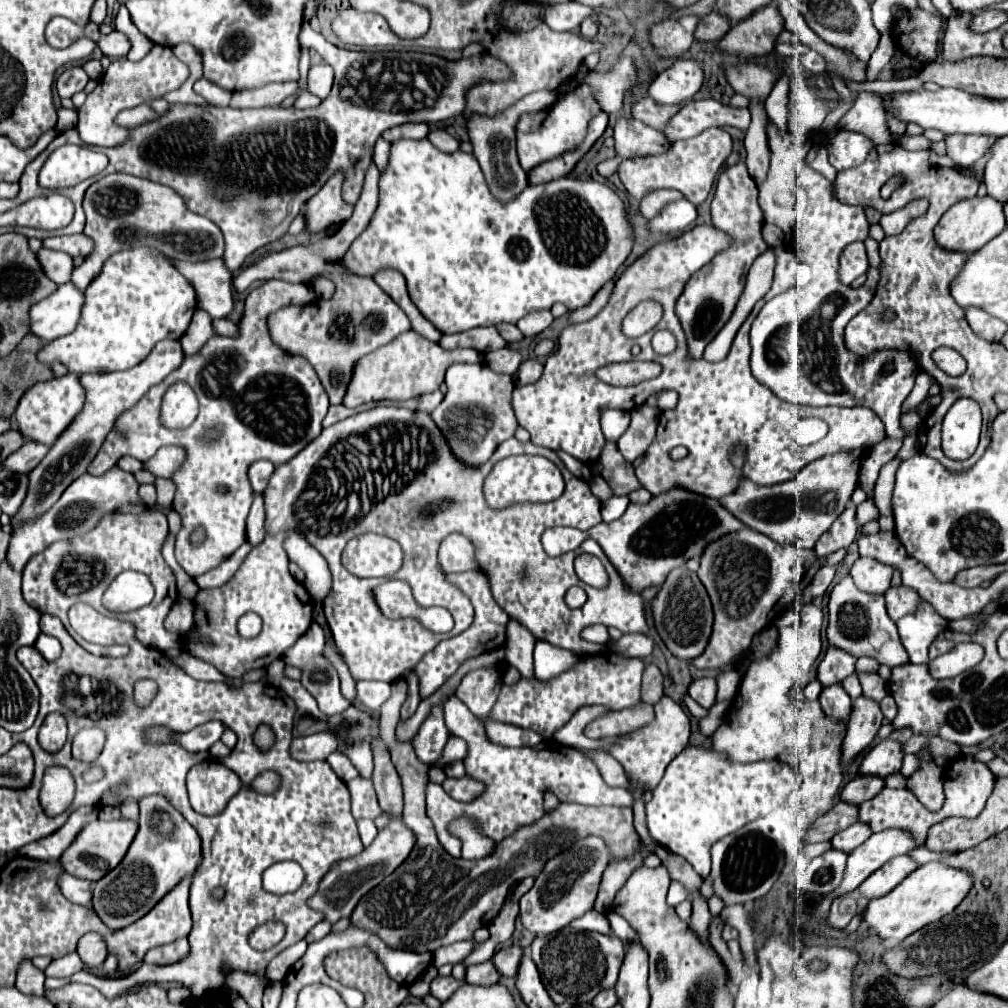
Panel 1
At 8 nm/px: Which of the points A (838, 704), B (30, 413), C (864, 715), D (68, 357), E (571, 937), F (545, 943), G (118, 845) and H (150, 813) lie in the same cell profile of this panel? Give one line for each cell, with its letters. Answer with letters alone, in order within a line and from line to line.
A
B
C
D
E F
G
H

